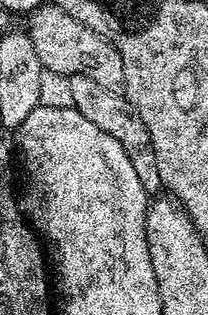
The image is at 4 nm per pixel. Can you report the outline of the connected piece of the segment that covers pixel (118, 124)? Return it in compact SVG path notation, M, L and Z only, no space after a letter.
M76 73L74 77L68 78L69 97L72 108L80 111L99 131L107 131L115 143L127 151L127 159L131 159L131 167L135 170L135 175L139 175L139 183L143 183L146 194L157 195L162 192L163 186L161 176L159 175L159 162L155 160L155 147L151 147L151 134L147 132L147 127L143 119L131 107L131 103L121 93L107 91L107 87L95 83L95 79L88 77L86 73Z

